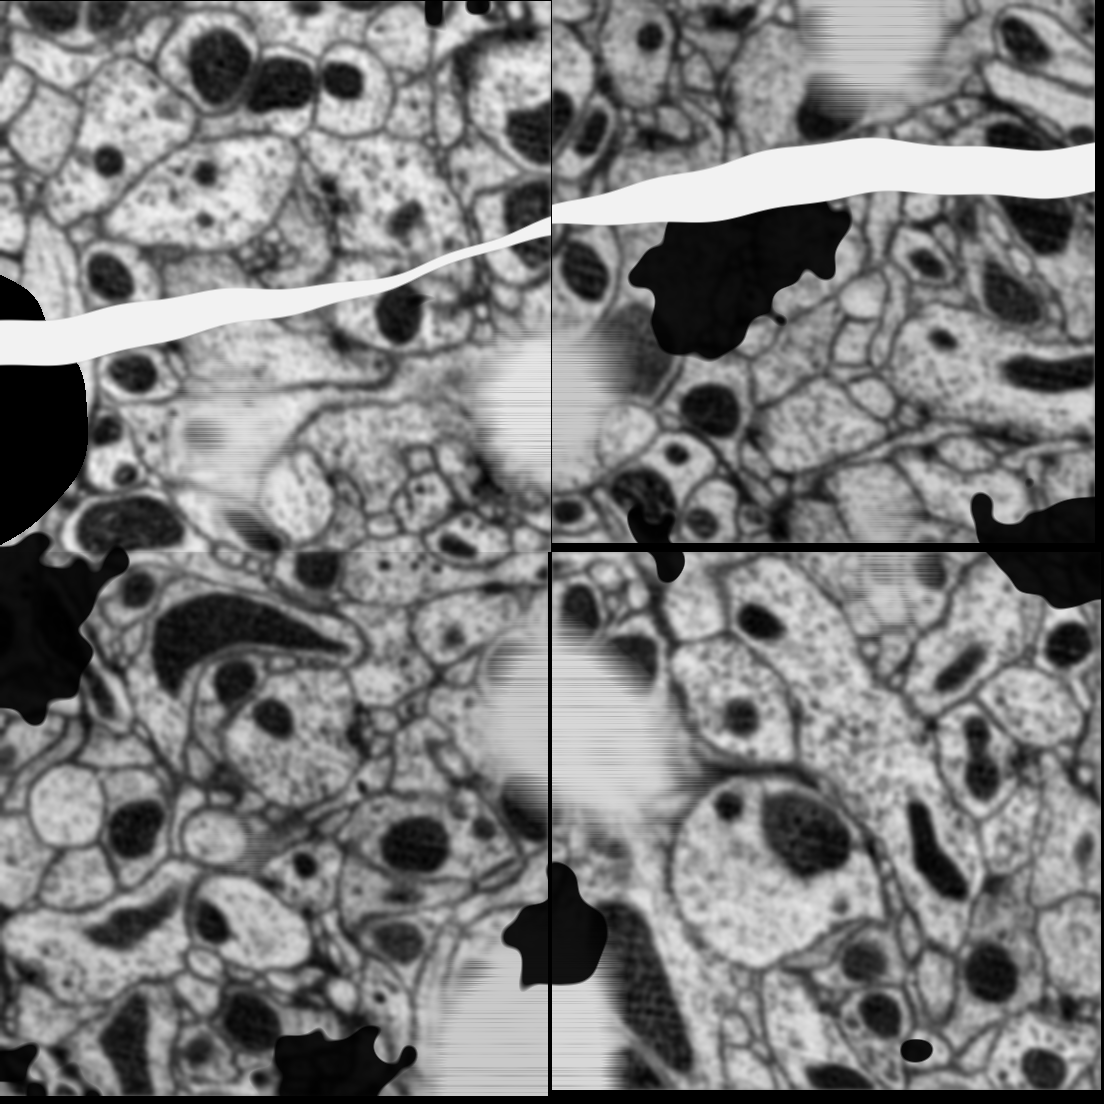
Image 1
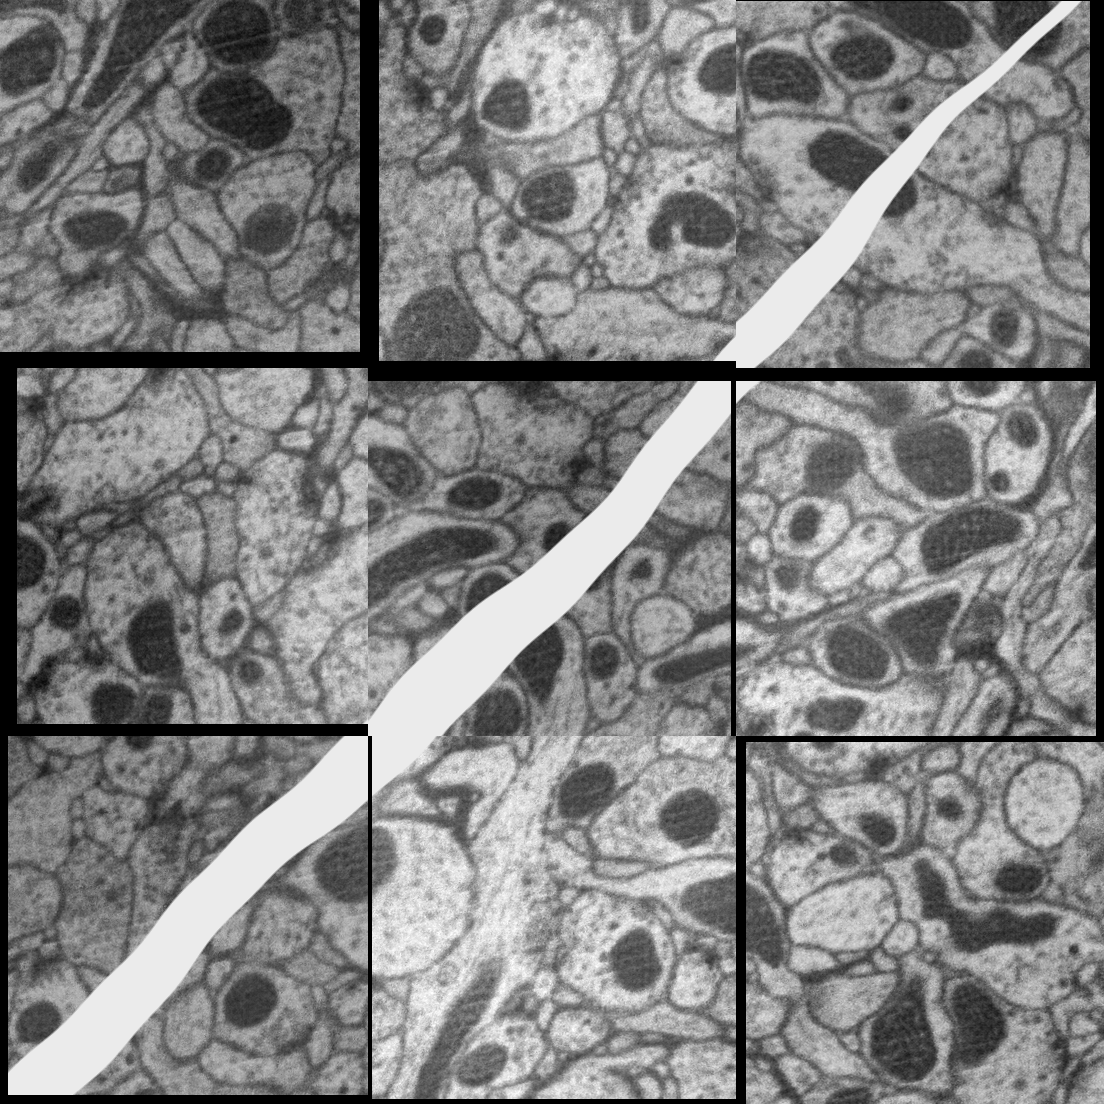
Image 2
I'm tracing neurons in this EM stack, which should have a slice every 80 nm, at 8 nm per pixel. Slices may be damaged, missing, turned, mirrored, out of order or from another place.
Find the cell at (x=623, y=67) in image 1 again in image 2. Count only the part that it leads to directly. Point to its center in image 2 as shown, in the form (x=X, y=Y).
(x=436, y=40)

